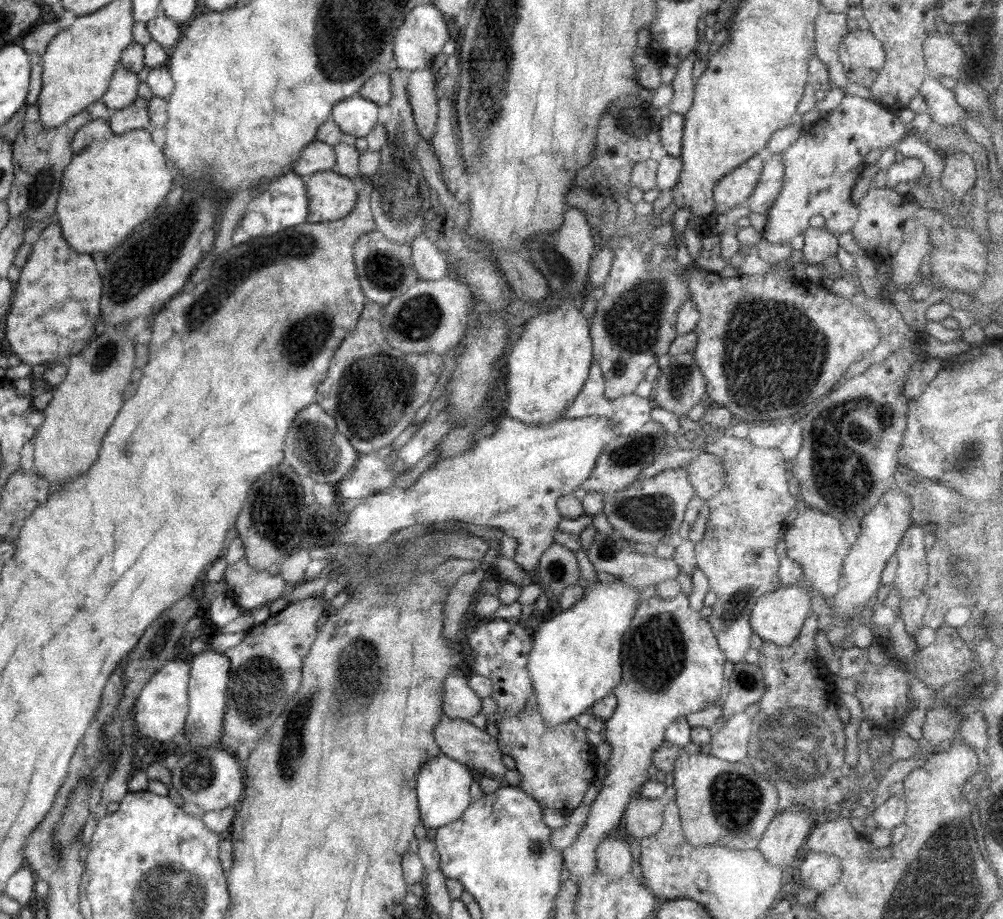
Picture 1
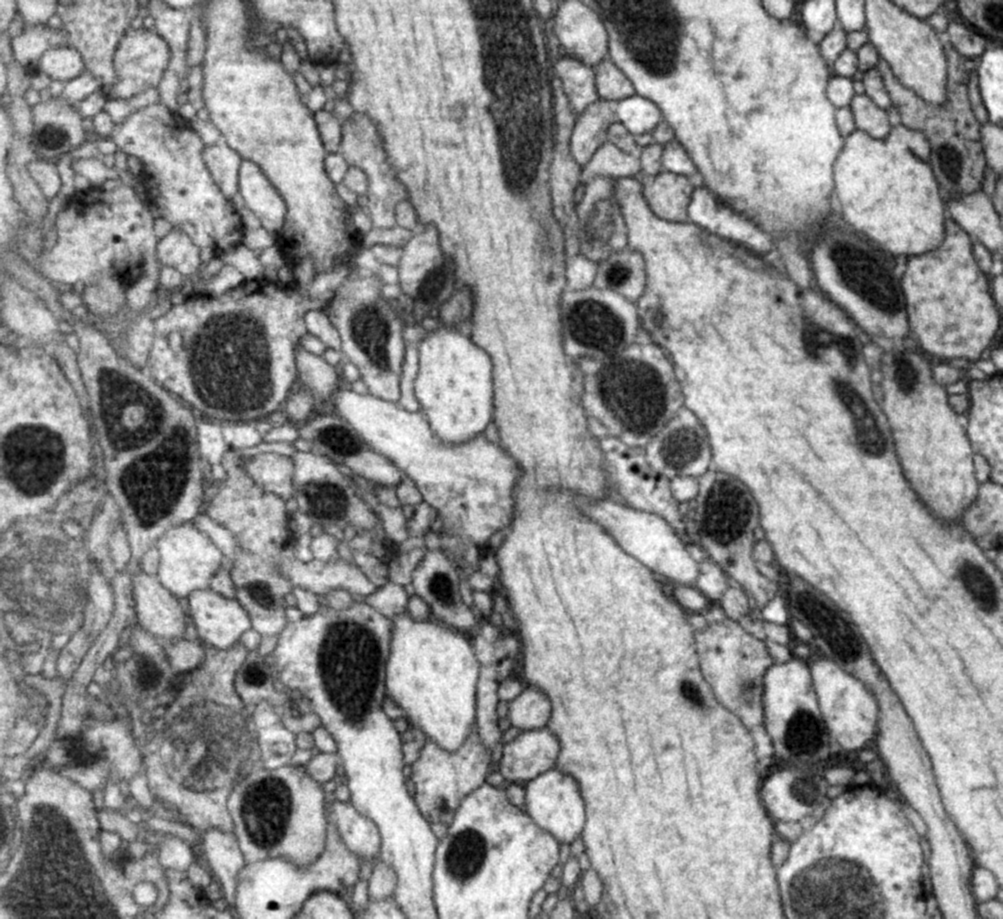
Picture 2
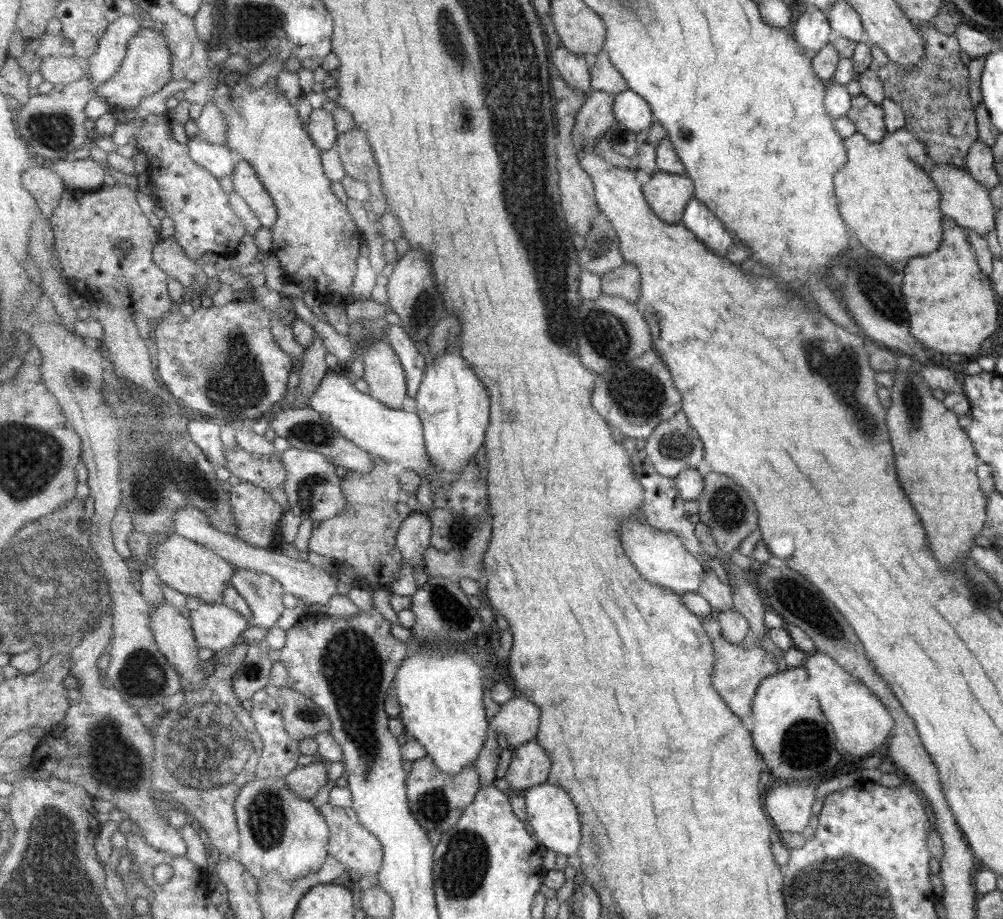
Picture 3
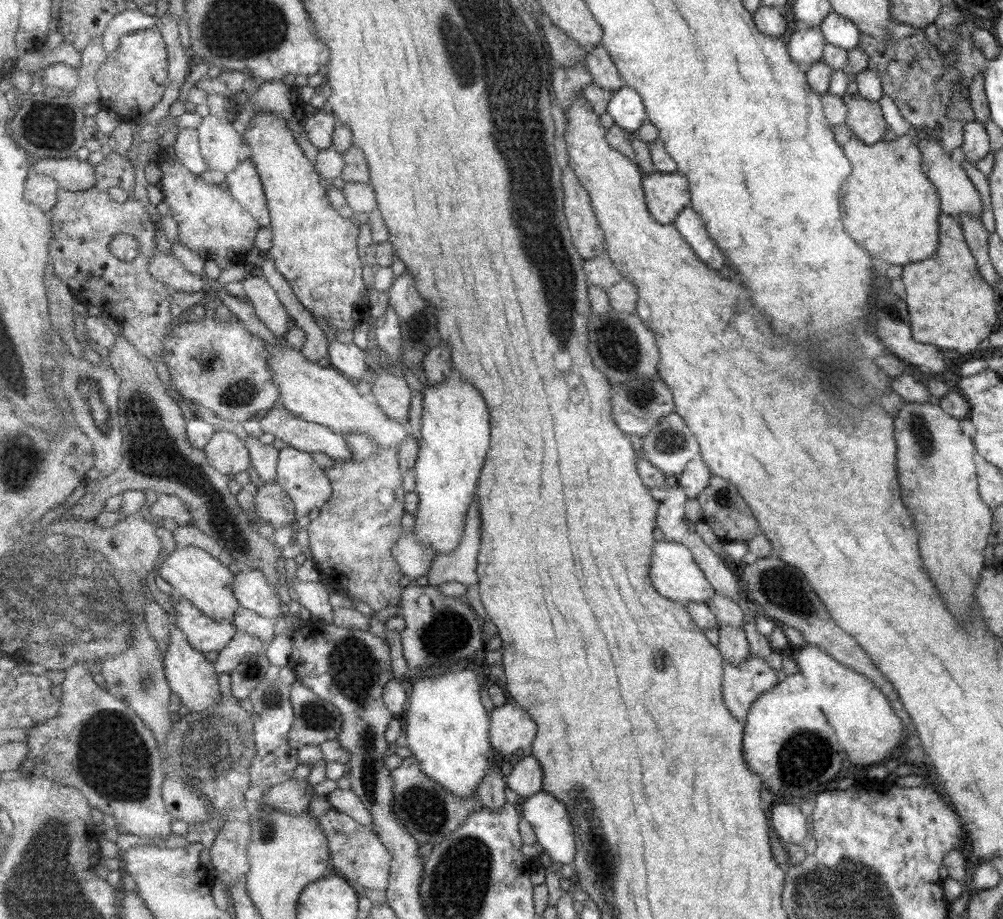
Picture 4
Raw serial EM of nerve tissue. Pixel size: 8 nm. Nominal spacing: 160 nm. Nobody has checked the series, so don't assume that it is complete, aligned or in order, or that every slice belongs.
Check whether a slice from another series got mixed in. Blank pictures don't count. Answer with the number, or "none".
none

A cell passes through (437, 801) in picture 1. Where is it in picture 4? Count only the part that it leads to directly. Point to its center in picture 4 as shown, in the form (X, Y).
(551, 819)

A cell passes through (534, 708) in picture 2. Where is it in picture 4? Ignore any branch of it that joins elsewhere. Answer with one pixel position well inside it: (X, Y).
(512, 729)

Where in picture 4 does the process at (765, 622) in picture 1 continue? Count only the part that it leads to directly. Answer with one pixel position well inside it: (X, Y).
(207, 636)

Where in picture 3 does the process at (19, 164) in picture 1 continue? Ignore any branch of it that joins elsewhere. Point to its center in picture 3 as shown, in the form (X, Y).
(932, 93)

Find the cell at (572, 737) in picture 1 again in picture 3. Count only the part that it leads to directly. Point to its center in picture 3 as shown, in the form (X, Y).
(438, 801)

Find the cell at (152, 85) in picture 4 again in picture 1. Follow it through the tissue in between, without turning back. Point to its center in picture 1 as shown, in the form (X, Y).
(859, 53)

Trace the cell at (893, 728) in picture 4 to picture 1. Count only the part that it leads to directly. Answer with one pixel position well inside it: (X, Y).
(159, 715)

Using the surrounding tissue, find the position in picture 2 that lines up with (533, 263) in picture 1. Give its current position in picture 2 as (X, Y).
(469, 263)

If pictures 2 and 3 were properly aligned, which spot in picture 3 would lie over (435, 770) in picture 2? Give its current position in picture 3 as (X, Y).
(435, 770)

